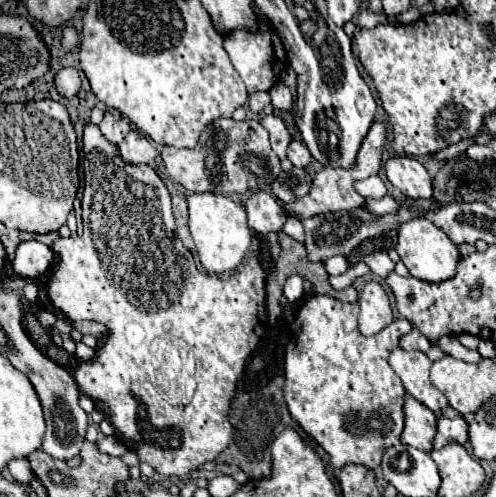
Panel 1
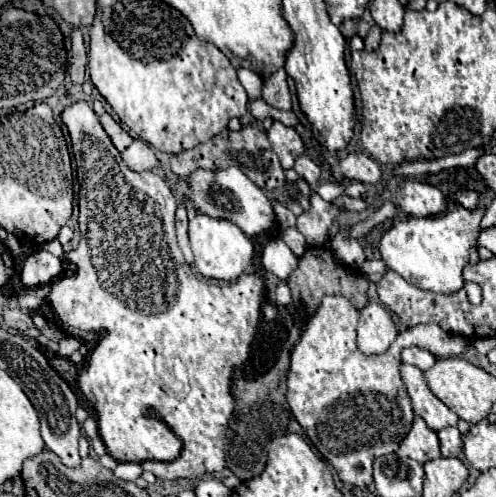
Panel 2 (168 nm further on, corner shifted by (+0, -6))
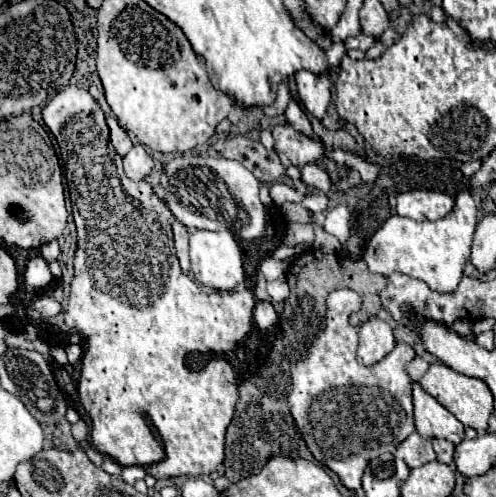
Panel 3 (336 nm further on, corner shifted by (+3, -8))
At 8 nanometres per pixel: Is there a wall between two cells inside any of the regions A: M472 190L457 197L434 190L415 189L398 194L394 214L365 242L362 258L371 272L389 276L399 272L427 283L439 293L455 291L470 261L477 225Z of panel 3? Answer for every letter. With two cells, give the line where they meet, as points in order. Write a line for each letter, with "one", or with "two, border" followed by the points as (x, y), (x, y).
A: two, border (456, 197), (452, 209), (439, 219), (417, 220), (394, 213)

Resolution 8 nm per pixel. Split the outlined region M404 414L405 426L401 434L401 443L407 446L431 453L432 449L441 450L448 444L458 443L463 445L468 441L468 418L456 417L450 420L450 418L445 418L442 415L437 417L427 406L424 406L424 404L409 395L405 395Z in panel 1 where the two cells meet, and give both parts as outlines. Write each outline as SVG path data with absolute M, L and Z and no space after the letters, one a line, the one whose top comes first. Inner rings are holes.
M405 395L404 414L401 443L431 453L437 432L436 414L409 395Z
M437 417L437 432L433 440L433 449L441 450L444 446L452 443L460 445L468 441L468 418L456 417L455 419Z

